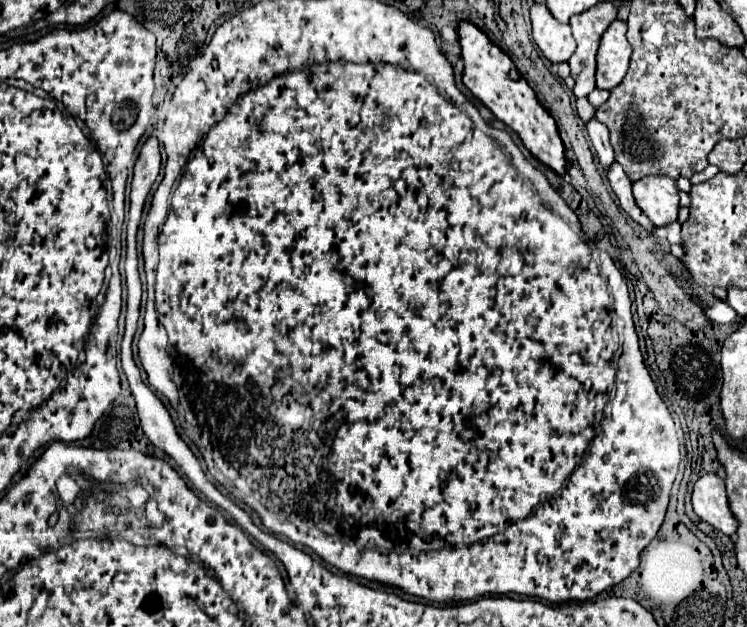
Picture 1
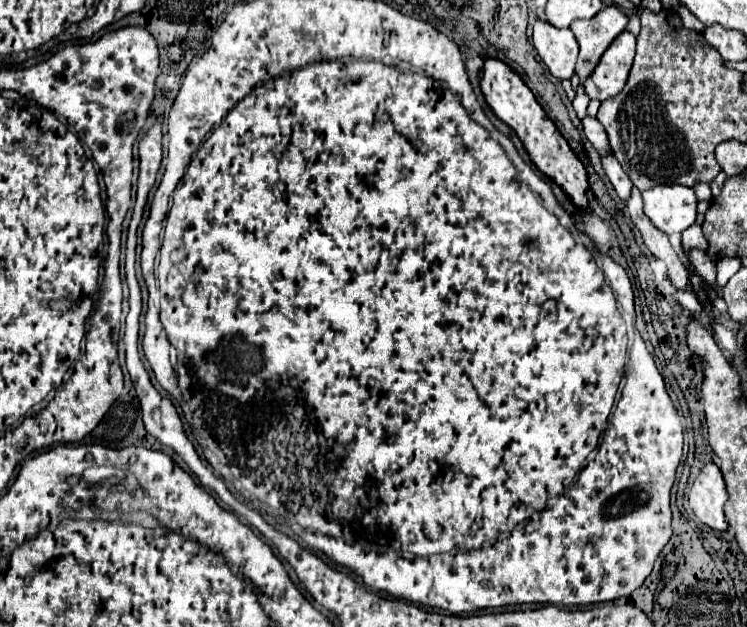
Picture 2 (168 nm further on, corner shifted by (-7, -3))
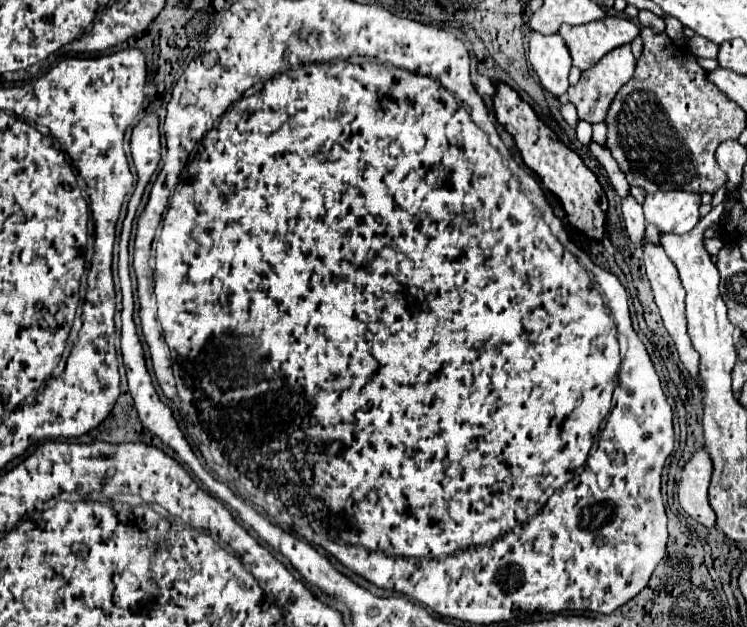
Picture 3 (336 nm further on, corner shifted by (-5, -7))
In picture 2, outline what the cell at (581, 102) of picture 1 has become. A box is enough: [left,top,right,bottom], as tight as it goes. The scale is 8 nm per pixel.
[582,117,610,157]

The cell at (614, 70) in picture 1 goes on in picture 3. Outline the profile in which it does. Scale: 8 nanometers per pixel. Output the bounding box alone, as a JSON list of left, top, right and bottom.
[568,45,636,123]

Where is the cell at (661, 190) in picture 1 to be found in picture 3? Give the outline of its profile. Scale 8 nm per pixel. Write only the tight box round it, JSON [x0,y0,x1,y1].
[644,191,700,235]

